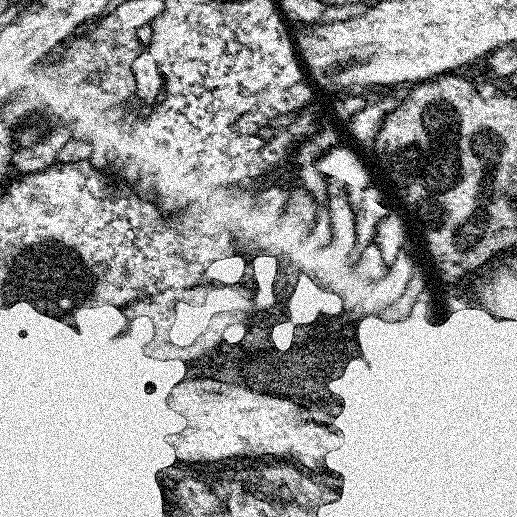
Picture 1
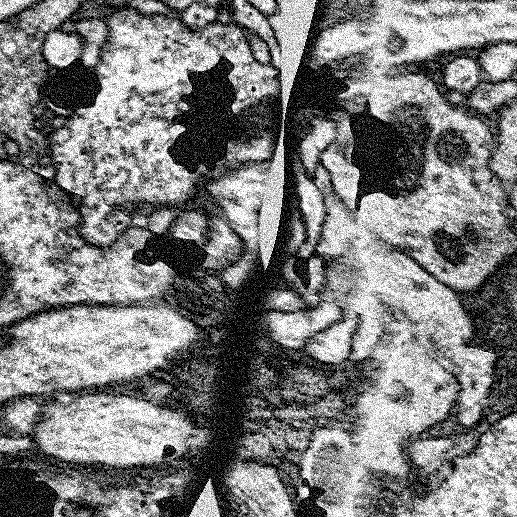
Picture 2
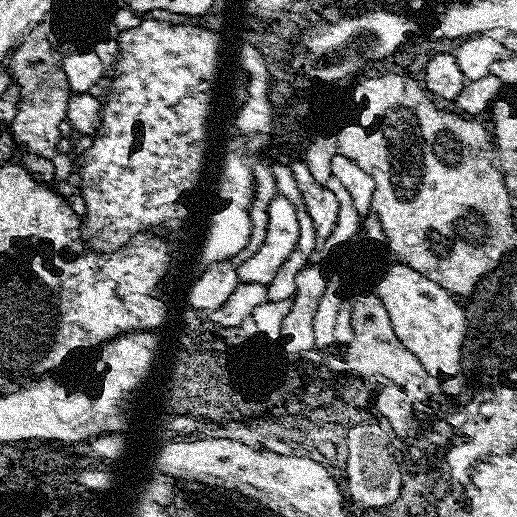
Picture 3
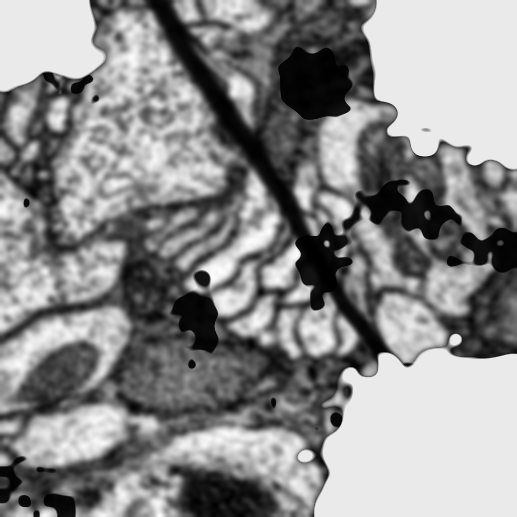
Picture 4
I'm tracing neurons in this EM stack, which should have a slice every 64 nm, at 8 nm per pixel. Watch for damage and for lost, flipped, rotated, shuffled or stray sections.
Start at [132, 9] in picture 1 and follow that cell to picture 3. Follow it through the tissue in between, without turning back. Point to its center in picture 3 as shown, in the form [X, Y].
[81, 68]

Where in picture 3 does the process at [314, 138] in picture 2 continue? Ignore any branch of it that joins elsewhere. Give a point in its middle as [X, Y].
[319, 155]

